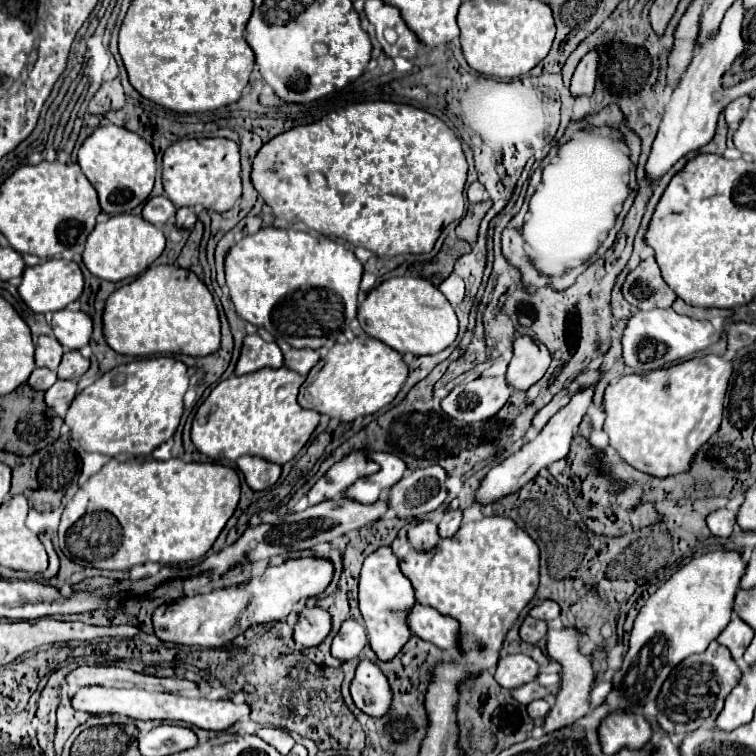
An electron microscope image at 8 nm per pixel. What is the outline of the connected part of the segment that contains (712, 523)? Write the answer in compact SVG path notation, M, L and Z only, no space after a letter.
M726 508L716 510L708 516L708 528L712 536L718 536L718 538L730 538L734 524L736 524L736 516Z

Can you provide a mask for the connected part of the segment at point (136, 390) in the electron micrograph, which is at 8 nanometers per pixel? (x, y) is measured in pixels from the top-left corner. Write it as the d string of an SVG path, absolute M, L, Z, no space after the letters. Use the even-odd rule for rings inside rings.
M172 356L142 358L108 370L94 384L78 392L64 422L70 426L72 438L86 452L148 456L174 436L182 418L182 398L188 386L190 376L184 362Z

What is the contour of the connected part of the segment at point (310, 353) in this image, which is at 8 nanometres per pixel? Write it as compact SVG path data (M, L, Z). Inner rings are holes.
M304 348L304 350L290 350L286 356L284 356L284 366L288 370L294 370L302 376L306 376L310 372L310 368L320 360L320 354L316 350L310 350L310 348Z

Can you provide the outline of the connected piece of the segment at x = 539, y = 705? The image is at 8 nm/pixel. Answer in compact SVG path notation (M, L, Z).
M536 700L536 702L528 704L528 714L532 718L544 718L548 714L548 710L550 710L550 704L546 700Z

